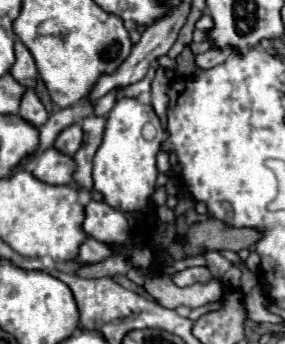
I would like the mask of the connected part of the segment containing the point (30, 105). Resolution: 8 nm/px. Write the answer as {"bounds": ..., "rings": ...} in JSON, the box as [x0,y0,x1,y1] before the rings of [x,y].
{"bounds":[18,89,48,127],"rings":[[[26,89],[24,91],[24,97],[22,97],[22,103],[20,103],[20,113],[18,113],[22,119],[26,119],[28,123],[40,127],[46,119],[48,119],[48,111],[44,109],[44,105],[40,103],[40,99],[36,97],[36,93],[32,89]]]}

